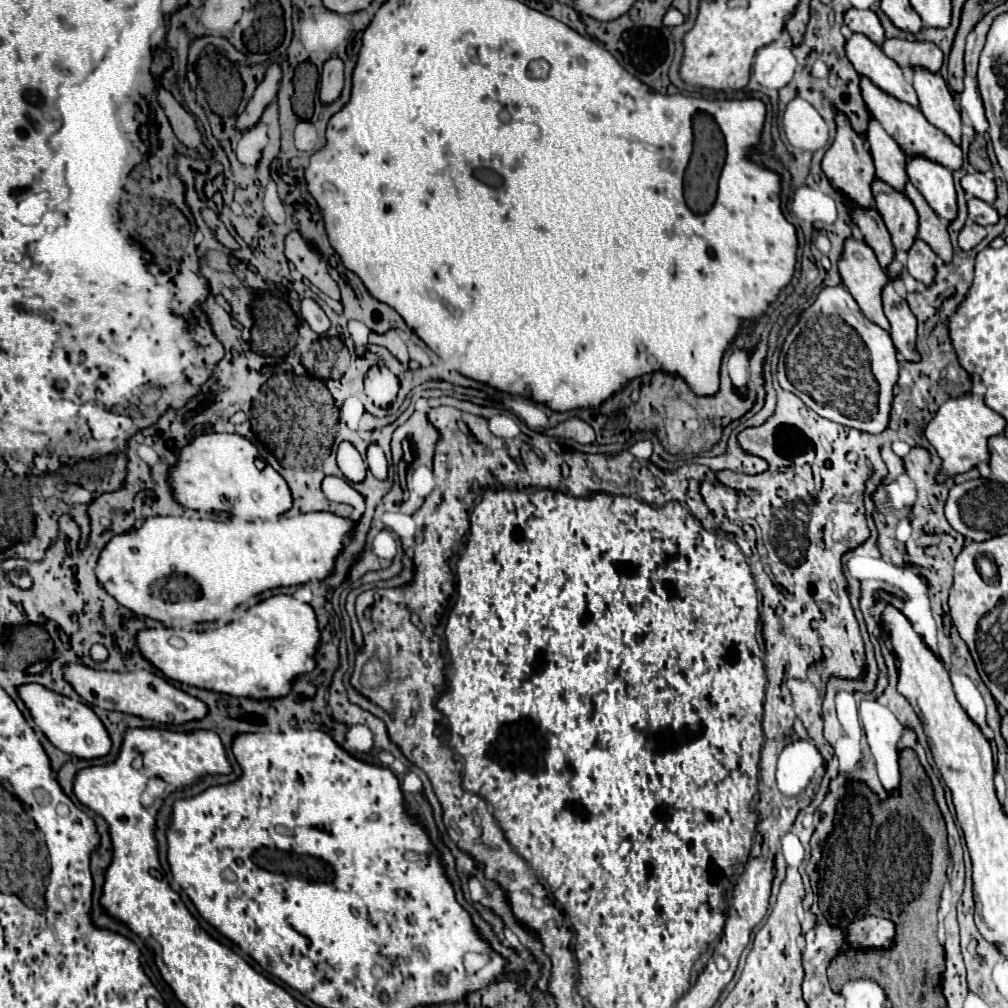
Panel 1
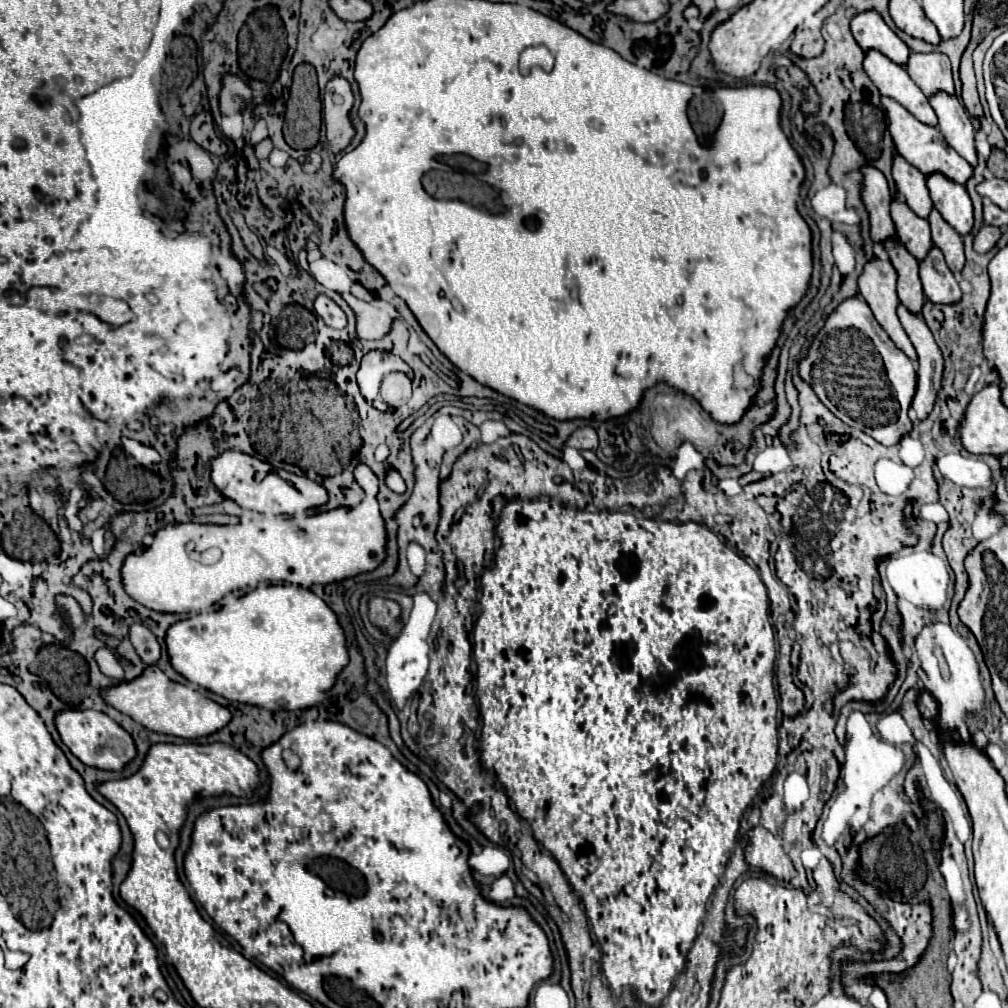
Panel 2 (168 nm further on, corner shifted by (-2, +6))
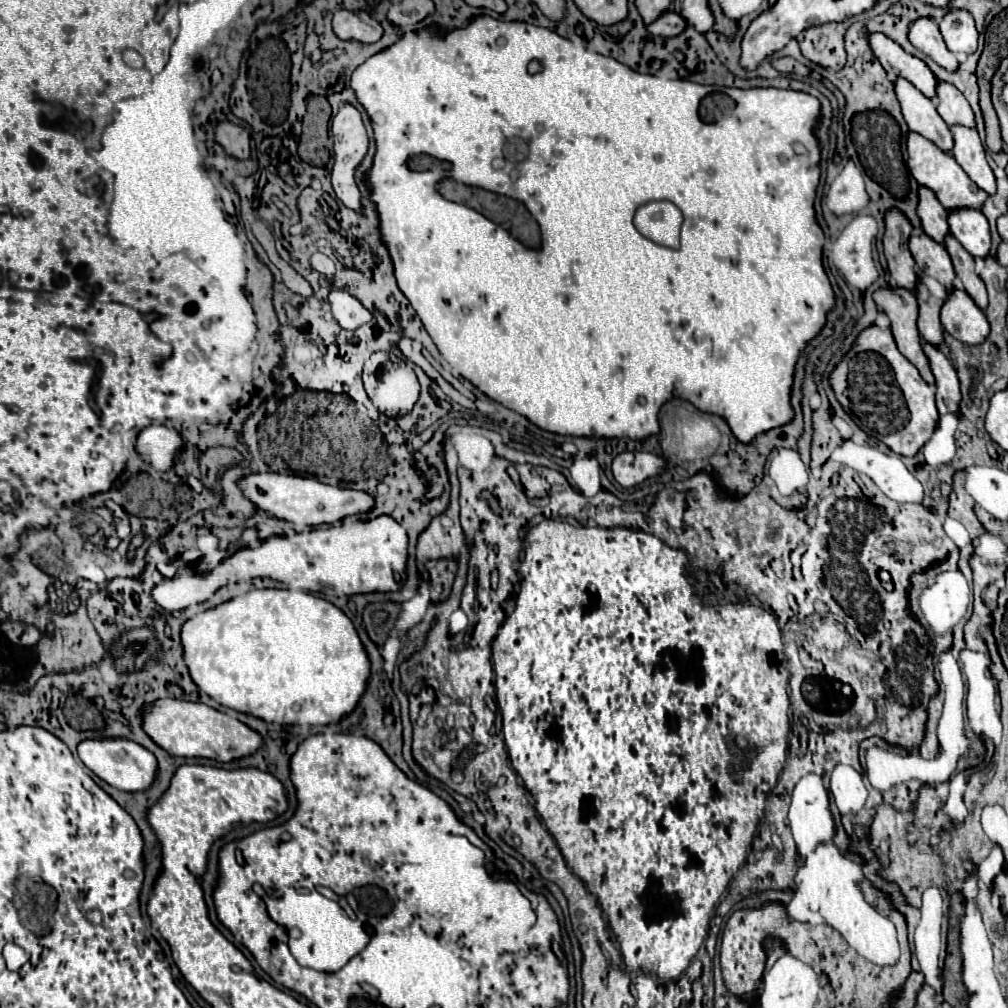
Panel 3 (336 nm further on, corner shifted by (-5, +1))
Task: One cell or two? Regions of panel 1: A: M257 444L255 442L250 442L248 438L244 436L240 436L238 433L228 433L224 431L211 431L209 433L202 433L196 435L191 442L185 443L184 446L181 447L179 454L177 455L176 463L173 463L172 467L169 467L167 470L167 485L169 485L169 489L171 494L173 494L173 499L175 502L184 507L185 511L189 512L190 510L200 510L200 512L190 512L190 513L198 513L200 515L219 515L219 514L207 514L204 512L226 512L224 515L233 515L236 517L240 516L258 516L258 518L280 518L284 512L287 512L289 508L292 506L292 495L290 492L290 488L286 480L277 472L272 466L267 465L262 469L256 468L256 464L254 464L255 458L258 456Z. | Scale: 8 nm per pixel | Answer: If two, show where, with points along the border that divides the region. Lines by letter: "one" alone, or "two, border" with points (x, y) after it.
A: one

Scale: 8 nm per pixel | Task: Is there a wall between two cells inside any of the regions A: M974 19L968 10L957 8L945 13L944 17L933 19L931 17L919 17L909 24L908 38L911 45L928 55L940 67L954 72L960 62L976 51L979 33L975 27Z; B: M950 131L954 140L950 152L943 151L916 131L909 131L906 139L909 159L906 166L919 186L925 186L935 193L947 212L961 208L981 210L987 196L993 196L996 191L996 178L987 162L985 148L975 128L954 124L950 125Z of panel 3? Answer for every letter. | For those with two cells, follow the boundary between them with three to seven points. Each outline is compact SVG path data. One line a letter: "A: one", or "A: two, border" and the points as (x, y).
A: two, border (937, 19), (938, 30), (945, 46), (959, 62)
B: two, border (950, 152), (962, 170), (988, 195)

